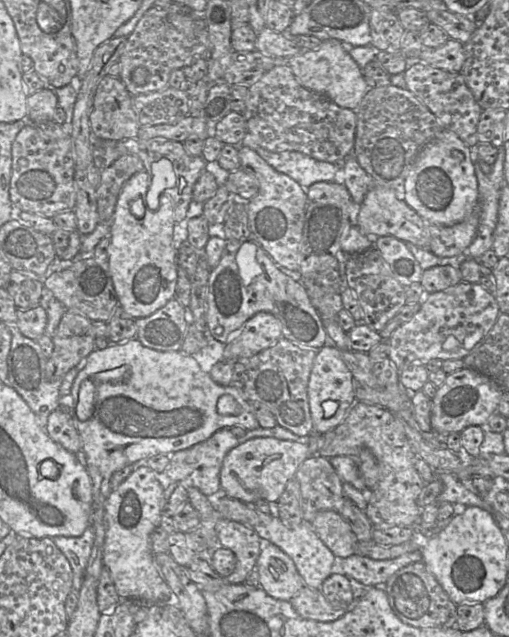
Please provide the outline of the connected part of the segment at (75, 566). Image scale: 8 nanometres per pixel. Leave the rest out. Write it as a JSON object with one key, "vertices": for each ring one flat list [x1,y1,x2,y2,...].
{"vertices":[[92,525,80,536,59,535,51,538,68,559,73,573,72,589,79,593,95,539]]}

